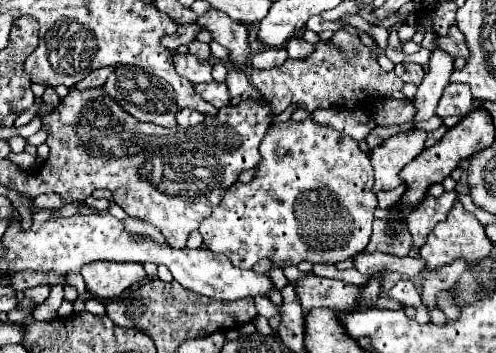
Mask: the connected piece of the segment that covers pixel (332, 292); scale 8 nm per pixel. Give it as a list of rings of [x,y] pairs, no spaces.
[[[306,273],[298,281],[292,281],[292,285],[306,313],[314,307],[354,311],[362,303],[360,287],[350,285],[346,281],[324,279],[324,277],[316,277],[314,273]]]

